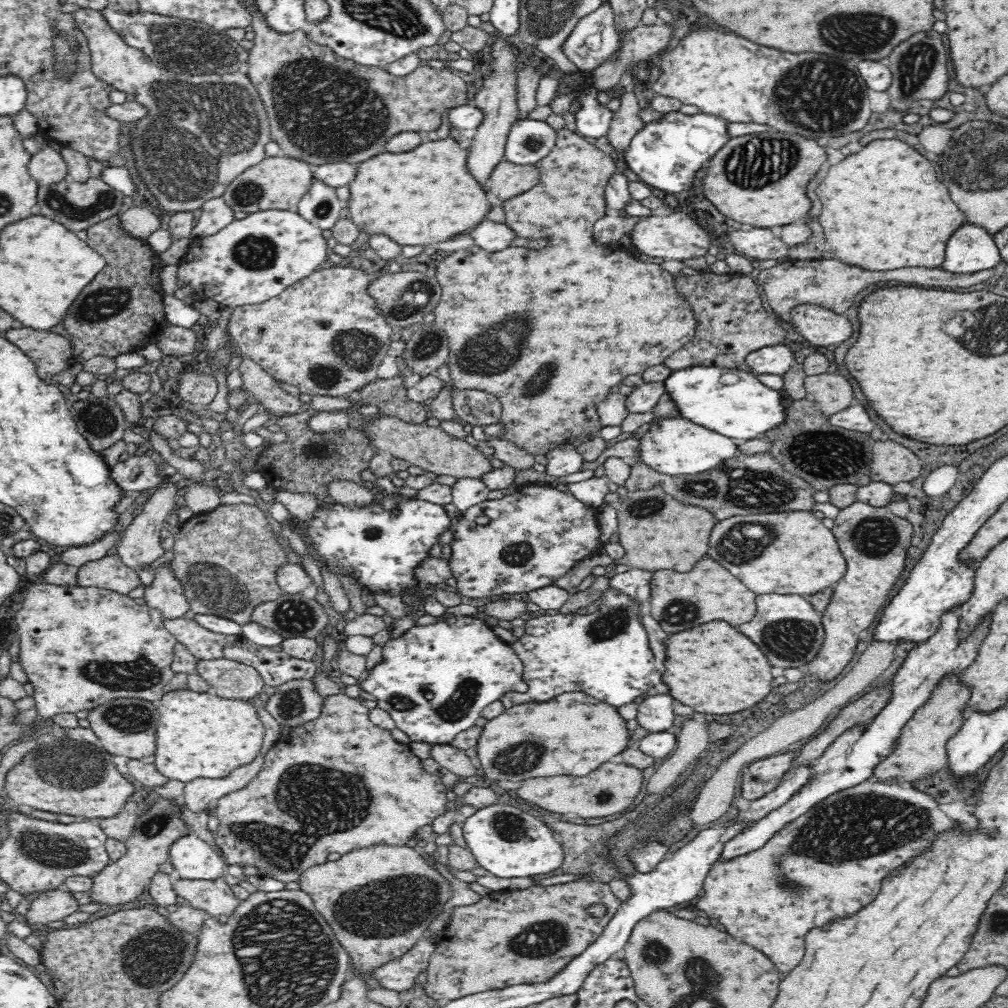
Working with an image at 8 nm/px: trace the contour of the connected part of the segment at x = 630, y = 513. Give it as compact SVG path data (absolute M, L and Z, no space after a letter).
M660 486L650 490L631 490L628 499L616 505L619 542L624 548L624 556L618 562L631 569L642 569L656 572L662 569L688 572L706 552L708 552L708 536L717 520L704 508L694 508L680 503L670 494L666 494Z

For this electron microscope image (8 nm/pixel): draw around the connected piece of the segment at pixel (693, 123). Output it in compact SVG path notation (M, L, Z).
M680 111L663 113L658 120L646 122L636 134L634 134L628 149L622 151L622 158L627 170L631 170L642 183L656 188L662 195L678 195L690 191L694 181L700 179L698 174L709 160L728 142L729 122L717 116L698 113L684 114Z

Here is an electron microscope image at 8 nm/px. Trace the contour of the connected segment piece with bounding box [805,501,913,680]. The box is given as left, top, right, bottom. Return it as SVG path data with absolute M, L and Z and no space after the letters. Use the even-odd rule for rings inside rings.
M854 501L841 509L834 519L832 532L846 561L846 574L834 586L830 604L821 613L824 640L818 654L805 668L821 680L836 678L854 658L858 634L876 622L880 610L890 600L894 584L904 572L906 553L910 549L913 524L897 517L888 507L875 507Z

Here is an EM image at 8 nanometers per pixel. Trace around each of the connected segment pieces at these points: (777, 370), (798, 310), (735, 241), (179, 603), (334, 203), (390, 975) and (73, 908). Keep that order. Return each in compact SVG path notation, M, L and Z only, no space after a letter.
M786 344L770 345L751 352L746 359L753 372L757 374L779 374L785 372L795 363L793 352Z
M798 304L790 310L789 323L816 349L831 348L852 336L844 316L819 304Z
M769 228L734 230L730 238L737 254L751 256L757 261L778 261L779 258L785 259L789 254L789 246Z
M166 561L153 570L153 580L144 586L142 603L159 610L165 619L177 619L189 613L189 599L185 588L171 569L171 561Z
M313 179L309 192L300 200L297 213L322 230L330 230L340 218L344 202L338 200L335 189Z
M423 938L408 952L402 952L402 956L372 968L370 975L384 988L396 990L396 992L408 990L414 984L418 974L426 970L434 948L436 948L434 938Z
M61 888L40 893L25 910L28 911L27 914L20 918L24 924L33 928L47 928L49 923L64 921L80 909L74 895Z

